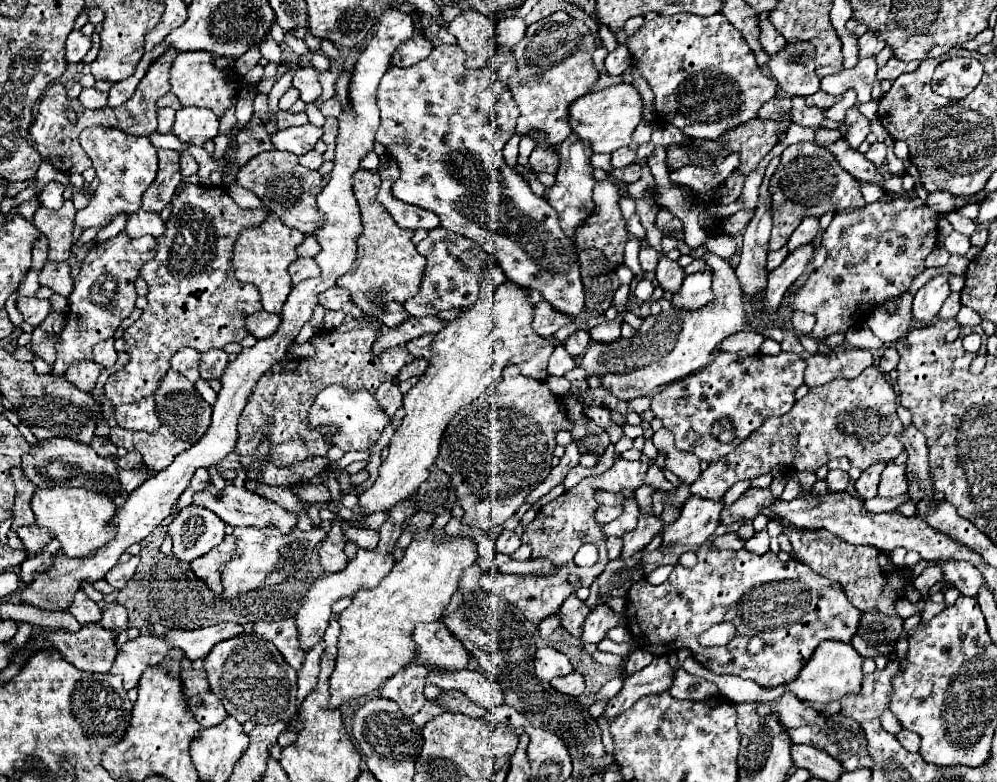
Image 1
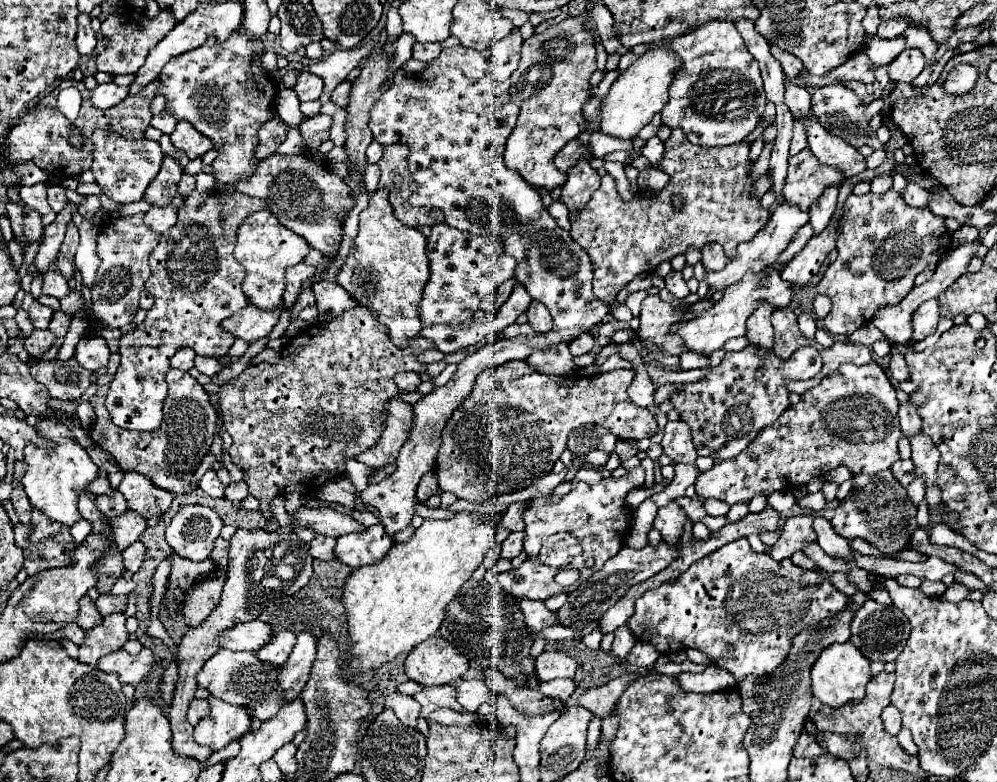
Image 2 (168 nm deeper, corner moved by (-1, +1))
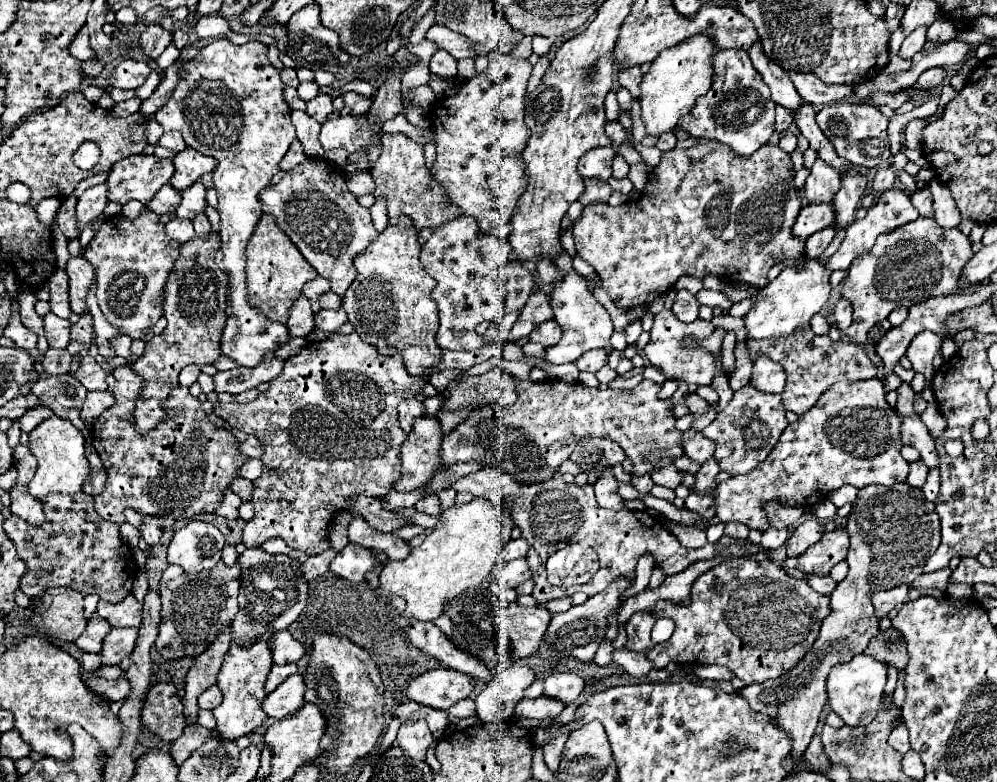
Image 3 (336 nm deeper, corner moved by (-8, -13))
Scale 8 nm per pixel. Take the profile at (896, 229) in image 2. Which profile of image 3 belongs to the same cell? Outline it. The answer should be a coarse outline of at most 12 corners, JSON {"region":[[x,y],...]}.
{"region":[[919,217],[879,235],[843,281],[847,335],[959,287],[967,235]]}

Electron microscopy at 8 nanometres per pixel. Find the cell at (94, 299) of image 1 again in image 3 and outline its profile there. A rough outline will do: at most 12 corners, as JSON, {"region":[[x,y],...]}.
{"region":[[159,215],[107,217],[81,255],[111,325],[163,315],[179,255]]}

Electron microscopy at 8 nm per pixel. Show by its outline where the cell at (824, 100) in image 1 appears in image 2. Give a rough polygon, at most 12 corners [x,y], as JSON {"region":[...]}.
{"region":[[846,85],[812,93],[820,125],[846,143],[880,147]]}

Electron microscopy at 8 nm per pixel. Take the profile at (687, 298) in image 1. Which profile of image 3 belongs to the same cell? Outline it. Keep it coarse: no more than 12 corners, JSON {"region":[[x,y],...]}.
{"region":[[809,203],[801,209],[793,235],[807,241],[833,225],[833,203]]}

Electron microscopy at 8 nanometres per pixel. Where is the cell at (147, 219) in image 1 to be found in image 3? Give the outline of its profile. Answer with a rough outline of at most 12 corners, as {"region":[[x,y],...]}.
{"region":[[173,217],[167,225],[167,235],[179,243],[195,237],[189,219]]}

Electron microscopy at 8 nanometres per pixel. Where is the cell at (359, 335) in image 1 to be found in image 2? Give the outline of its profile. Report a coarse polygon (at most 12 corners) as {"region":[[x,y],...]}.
{"region":[[358,305],[218,397],[230,457],[270,519],[378,441],[398,371]]}

